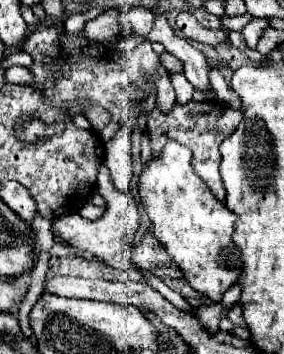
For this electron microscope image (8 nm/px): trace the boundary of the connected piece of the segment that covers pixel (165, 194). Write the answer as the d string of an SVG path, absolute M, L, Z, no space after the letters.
M170 140L164 152L142 170L138 182L140 204L152 220L154 236L166 246L190 286L202 296L220 302L224 292L240 278L240 250L232 242L236 214L228 212L208 184L200 180L190 160L192 152Z

